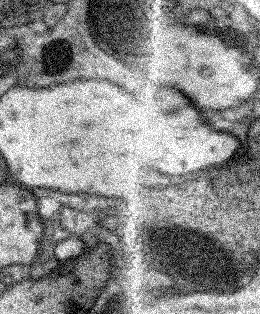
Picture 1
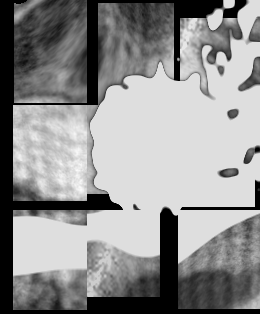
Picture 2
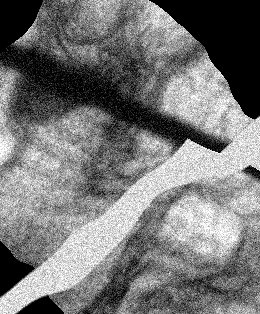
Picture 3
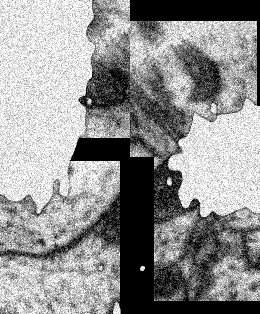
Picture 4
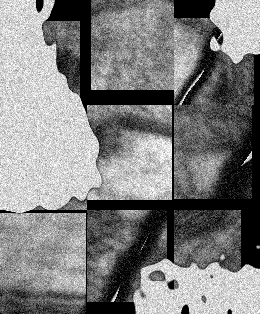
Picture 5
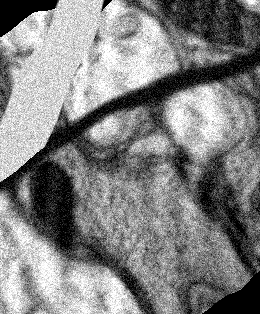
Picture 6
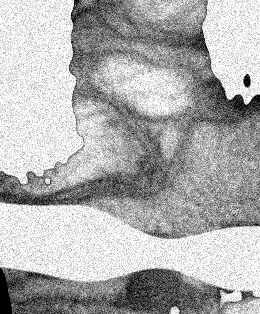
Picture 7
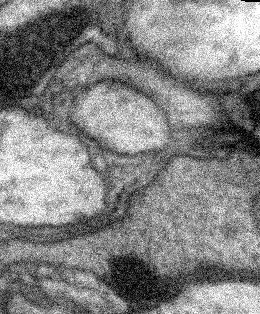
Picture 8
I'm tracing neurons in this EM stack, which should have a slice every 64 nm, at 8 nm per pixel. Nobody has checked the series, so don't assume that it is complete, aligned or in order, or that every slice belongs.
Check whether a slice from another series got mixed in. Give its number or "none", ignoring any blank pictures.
4

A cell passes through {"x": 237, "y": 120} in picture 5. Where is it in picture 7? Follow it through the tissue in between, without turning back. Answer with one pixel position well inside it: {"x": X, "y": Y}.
{"x": 123, "y": 26}

